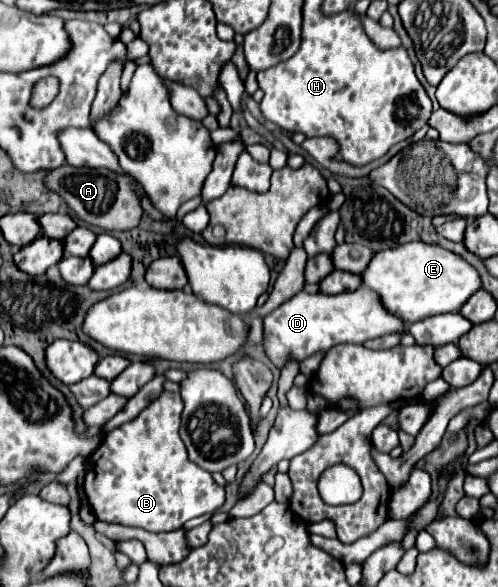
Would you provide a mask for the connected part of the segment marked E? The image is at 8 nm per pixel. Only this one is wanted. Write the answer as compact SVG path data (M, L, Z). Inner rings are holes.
M422 240L376 252L362 272L362 280L368 288L380 294L388 312L400 316L406 324L434 314L458 312L466 300L482 288L480 274L472 264L438 244L426 244Z

